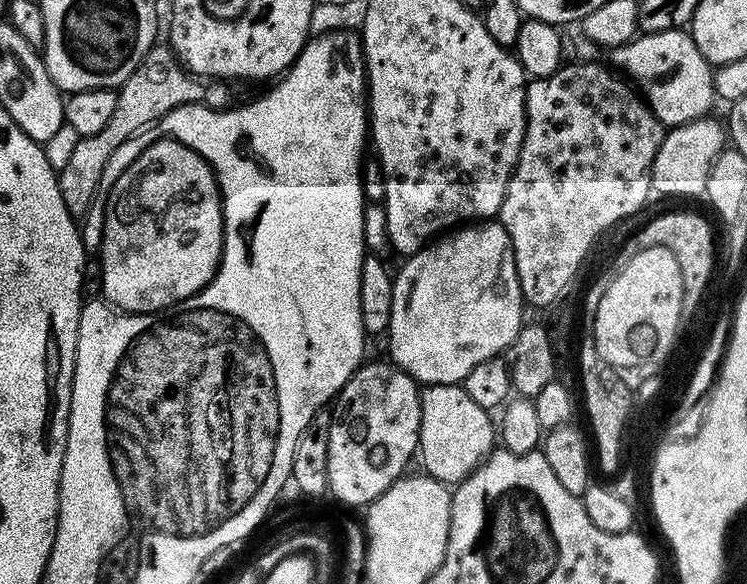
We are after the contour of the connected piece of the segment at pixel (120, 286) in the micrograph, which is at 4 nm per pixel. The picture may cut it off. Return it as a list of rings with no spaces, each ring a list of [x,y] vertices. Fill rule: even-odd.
[[[159,140],[150,146],[146,146],[146,150],[142,150],[142,154],[138,154],[138,158],[134,158],[134,162],[130,162],[130,166],[126,166],[126,170],[122,170],[118,182],[114,182],[114,186],[110,190],[108,201],[104,207],[104,233],[98,249],[98,255],[100,255],[100,284],[104,287],[103,299],[111,307],[129,314],[155,314],[165,311],[199,294],[216,277],[216,271],[220,269],[220,259],[223,253],[224,201],[220,199],[220,183],[216,180],[212,165],[207,164],[193,148],[177,140]]]

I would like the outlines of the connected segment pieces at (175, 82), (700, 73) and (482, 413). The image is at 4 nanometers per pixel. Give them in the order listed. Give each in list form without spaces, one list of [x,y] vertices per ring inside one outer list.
[[[157,42],[153,44],[152,49],[144,55],[144,60],[136,67],[134,74],[126,78],[126,82],[120,85],[116,92],[118,106],[114,110],[114,115],[110,117],[110,122],[106,122],[103,130],[98,130],[98,134],[81,136],[71,152],[70,158],[67,159],[66,166],[63,166],[58,172],[60,189],[62,190],[62,202],[66,202],[66,210],[73,218],[83,218],[88,215],[88,208],[92,204],[92,199],[96,197],[98,186],[102,182],[102,170],[106,170],[106,162],[110,162],[110,154],[122,146],[131,136],[137,136],[145,128],[162,119],[167,112],[174,110],[183,104],[195,104],[203,101],[204,88],[199,79],[193,76],[173,54],[171,47],[167,43]]]
[[[687,31],[637,35],[631,44],[615,49],[614,56],[618,63],[624,64],[631,83],[665,126],[705,119],[711,113],[708,111],[712,103],[717,103],[718,97],[712,81],[713,65],[701,54]]]
[[[429,384],[420,394],[420,447],[423,471],[443,484],[461,484],[494,450],[498,432],[489,409],[478,406],[460,384]]]

